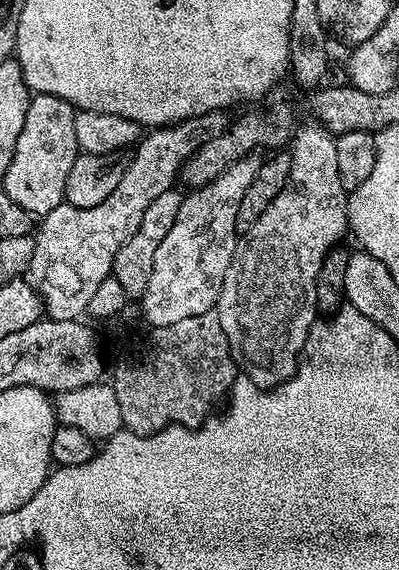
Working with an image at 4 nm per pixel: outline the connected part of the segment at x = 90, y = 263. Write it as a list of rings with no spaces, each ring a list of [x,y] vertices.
[[[223,111],[207,112],[180,124],[151,129],[135,145],[130,166],[126,174],[122,174],[122,182],[118,182],[114,194],[110,194],[106,202],[98,202],[98,206],[89,208],[76,208],[65,202],[42,217],[34,232],[34,258],[26,279],[40,295],[47,319],[80,320],[87,313],[90,298],[97,293],[104,279],[111,276],[114,258],[138,230],[146,206],[150,206],[158,194],[173,188],[181,168],[207,140],[226,131],[230,120],[224,116],[227,115]]]

